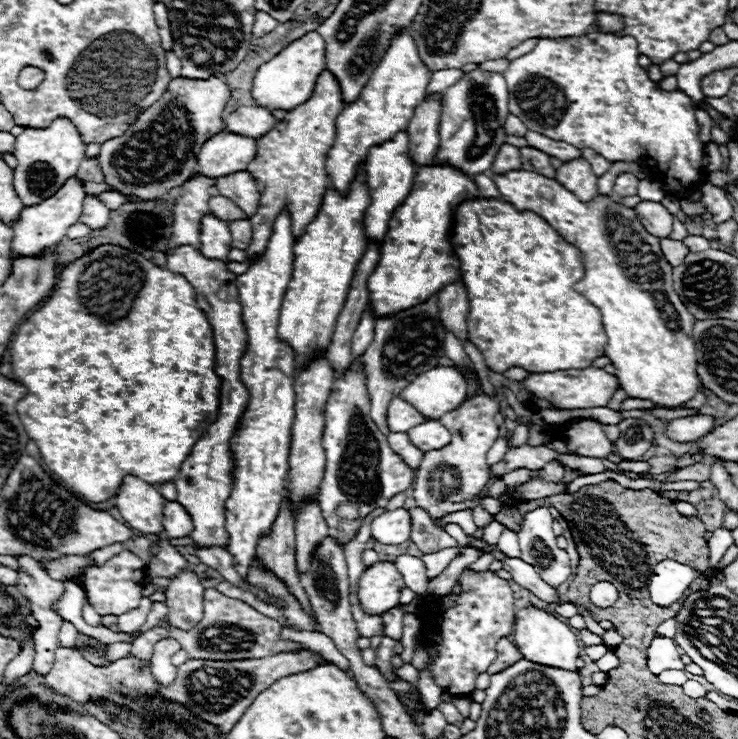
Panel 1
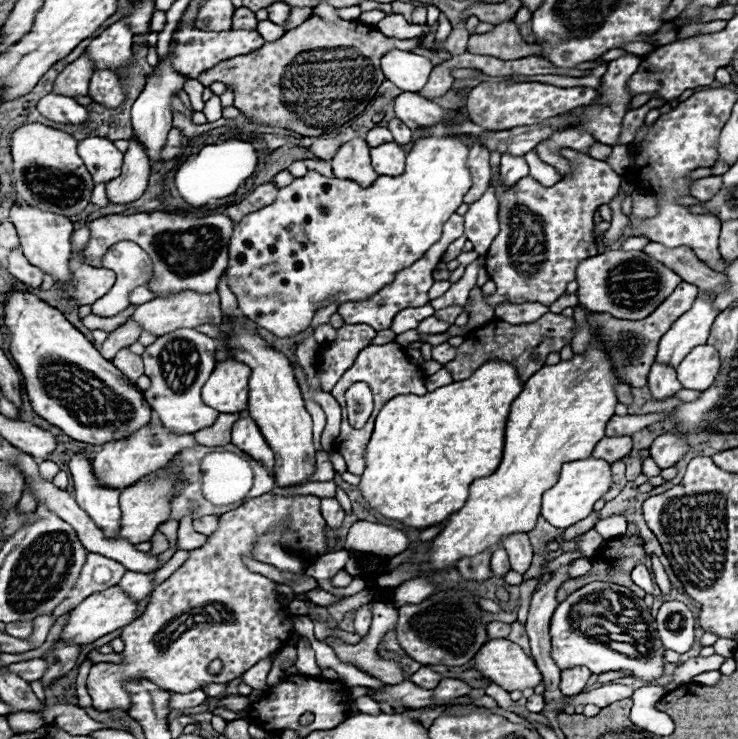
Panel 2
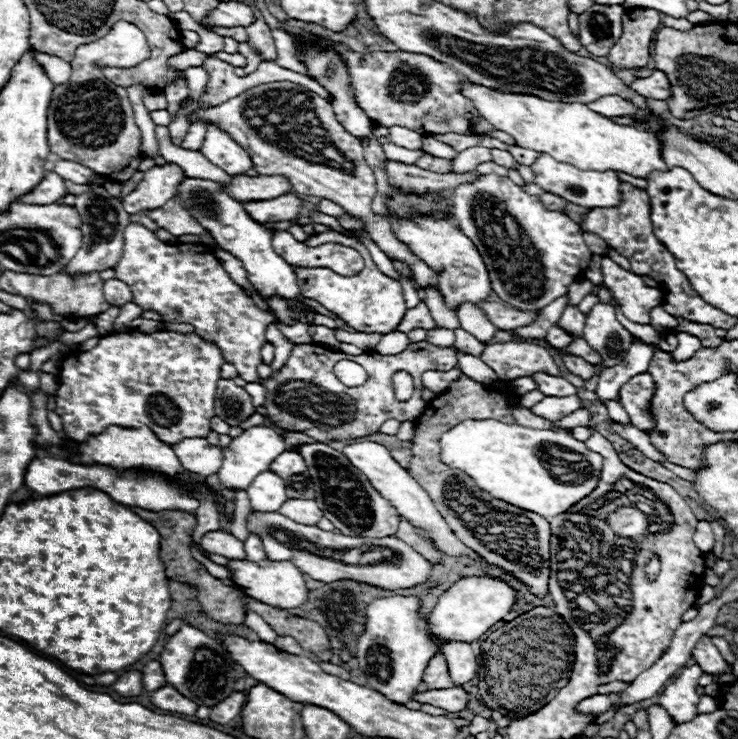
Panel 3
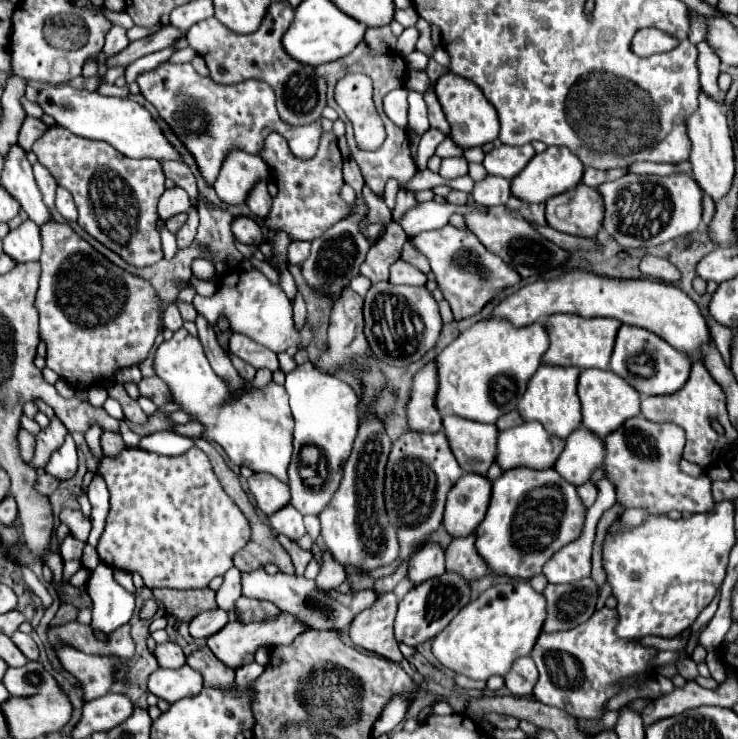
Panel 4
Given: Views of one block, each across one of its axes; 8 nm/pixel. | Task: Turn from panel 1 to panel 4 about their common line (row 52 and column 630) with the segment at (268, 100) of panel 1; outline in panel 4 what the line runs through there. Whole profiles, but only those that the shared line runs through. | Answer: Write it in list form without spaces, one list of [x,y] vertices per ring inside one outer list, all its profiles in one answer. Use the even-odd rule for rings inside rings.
[[[572,270],[552,280],[538,280],[526,284],[524,288],[516,290],[512,296],[502,300],[496,306],[494,316],[508,318],[514,326],[528,326],[534,322],[542,322],[556,312],[578,314],[584,318],[590,316],[616,318],[624,324],[646,328],[658,334],[660,338],[664,338],[674,348],[680,348],[680,352],[686,352],[690,358],[702,358],[700,346],[710,342],[704,316],[700,314],[694,300],[688,294],[684,294],[680,288],[668,282],[658,282],[654,278],[620,280],[620,278],[600,276],[588,270]]]

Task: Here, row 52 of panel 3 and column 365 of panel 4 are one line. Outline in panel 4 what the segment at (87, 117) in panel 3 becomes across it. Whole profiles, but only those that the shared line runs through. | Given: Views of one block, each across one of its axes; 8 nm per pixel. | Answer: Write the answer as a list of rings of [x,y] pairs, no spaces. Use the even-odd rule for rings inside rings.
[[[348,74],[336,84],[334,98],[354,126],[362,150],[374,150],[384,142],[384,124],[372,102],[372,80],[364,74]]]

